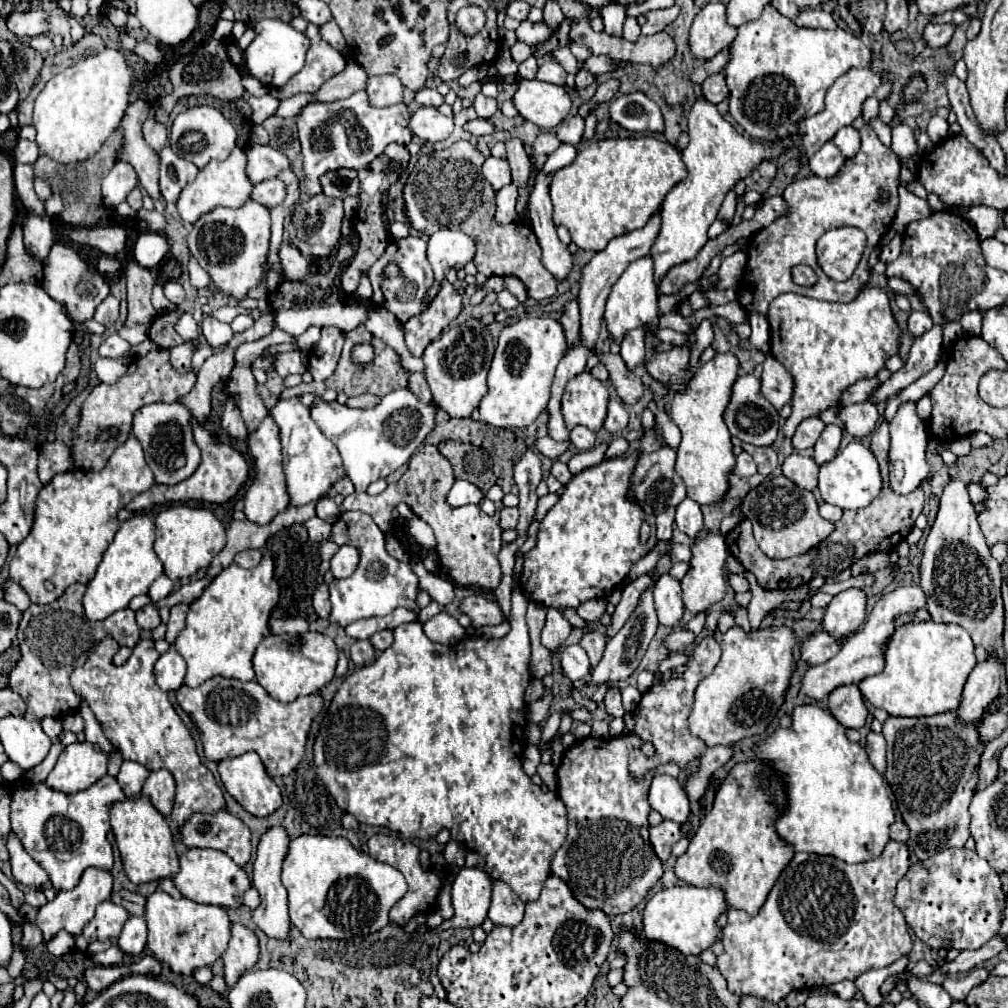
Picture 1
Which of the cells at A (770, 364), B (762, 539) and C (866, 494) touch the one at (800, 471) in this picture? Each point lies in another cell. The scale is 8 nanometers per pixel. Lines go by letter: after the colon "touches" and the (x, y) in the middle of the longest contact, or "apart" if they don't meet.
A: apart
B: touches (795, 483)
C: touches (818, 476)

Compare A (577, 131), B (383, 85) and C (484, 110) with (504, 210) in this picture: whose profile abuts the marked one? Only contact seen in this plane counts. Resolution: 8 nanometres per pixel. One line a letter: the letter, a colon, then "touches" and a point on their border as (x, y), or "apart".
A: apart
B: apart
C: apart

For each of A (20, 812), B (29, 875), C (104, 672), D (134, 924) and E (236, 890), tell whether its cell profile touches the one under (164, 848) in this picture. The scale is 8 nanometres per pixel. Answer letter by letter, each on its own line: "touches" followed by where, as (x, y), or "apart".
A: touches (108, 812)
B: apart
C: touches (170, 826)
D: apart
E: touches (178, 865)

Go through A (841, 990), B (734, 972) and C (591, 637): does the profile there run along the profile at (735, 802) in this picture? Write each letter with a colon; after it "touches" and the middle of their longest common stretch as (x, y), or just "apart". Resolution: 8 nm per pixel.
A: apart
B: touches (767, 893)
C: apart

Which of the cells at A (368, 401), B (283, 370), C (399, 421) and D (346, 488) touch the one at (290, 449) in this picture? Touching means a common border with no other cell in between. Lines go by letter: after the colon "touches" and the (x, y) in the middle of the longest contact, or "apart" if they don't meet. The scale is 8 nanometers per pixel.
A: apart
B: apart
C: touches (329, 440)
D: touches (333, 485)

